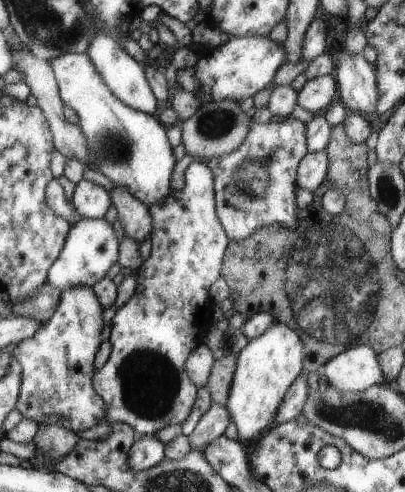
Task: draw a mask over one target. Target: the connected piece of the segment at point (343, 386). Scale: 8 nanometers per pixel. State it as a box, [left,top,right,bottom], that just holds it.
[318,345,387,392]

